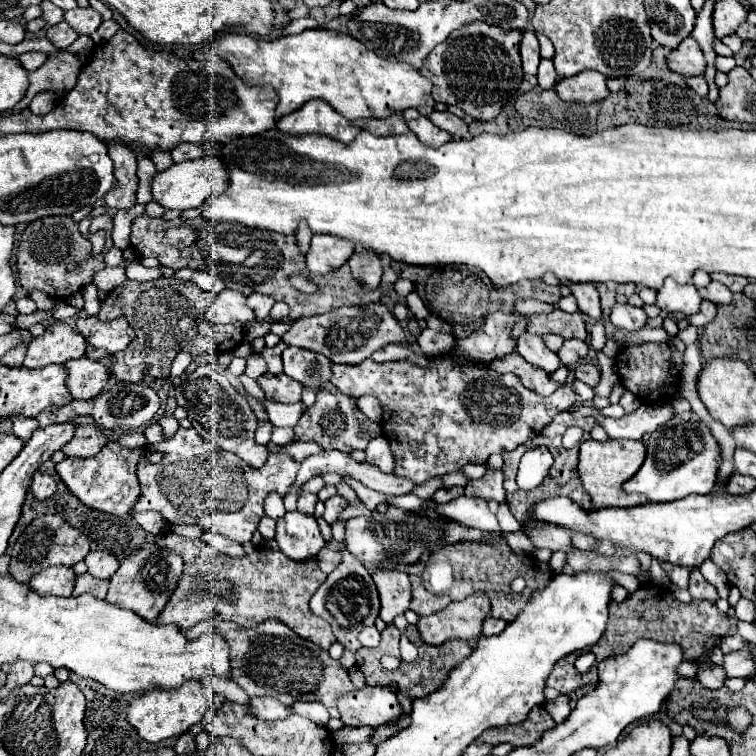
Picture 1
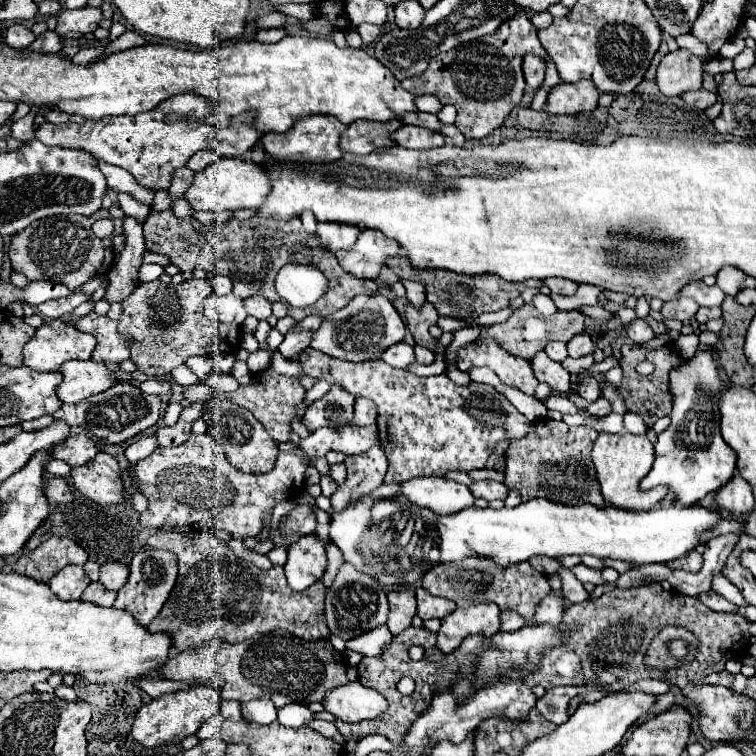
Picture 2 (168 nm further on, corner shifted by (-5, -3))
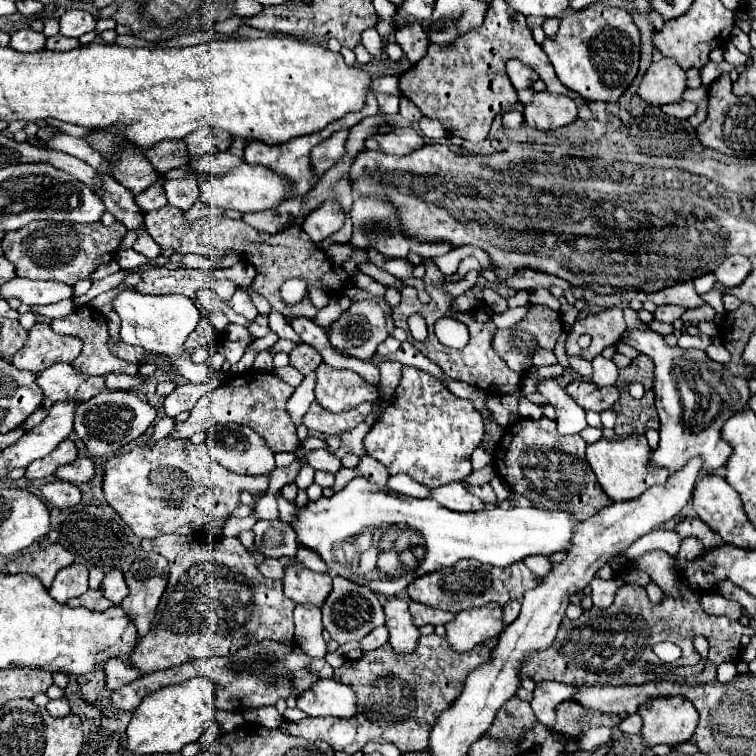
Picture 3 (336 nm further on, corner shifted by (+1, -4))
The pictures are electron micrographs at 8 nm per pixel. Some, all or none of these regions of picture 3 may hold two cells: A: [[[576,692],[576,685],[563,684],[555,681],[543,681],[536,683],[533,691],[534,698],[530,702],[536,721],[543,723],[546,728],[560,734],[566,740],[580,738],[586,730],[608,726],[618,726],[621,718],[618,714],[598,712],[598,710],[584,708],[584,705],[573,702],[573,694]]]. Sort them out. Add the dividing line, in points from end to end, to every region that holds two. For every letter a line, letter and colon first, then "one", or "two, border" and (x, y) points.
A: two, border (570, 699), (565, 699), (555, 709), (555, 720), (551, 729)

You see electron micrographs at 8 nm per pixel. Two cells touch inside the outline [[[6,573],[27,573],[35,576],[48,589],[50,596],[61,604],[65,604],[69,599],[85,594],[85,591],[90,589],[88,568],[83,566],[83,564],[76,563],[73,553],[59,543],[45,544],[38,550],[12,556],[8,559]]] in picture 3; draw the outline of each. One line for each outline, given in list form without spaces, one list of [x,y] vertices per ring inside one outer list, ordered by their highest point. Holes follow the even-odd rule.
[[[45,544],[40,549],[25,554],[16,554],[8,559],[6,573],[27,573],[35,576],[45,586],[51,588],[55,575],[66,566],[76,563],[75,556],[62,544]]]
[[[73,563],[57,572],[48,591],[55,601],[65,604],[69,599],[81,596],[89,589],[88,568],[83,564]]]

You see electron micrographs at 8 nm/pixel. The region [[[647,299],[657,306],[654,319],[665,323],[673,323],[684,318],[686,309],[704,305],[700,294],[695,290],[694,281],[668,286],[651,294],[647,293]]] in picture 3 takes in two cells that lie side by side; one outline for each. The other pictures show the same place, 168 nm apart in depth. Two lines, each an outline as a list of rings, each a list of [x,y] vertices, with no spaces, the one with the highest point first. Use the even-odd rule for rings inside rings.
[[[694,281],[668,286],[657,292],[651,292],[651,294],[647,293],[647,299],[656,306],[676,305],[692,309],[704,305],[700,294],[695,290]]]
[[[661,305],[657,306],[654,313],[654,319],[659,322],[673,323],[675,320],[684,318],[684,312],[686,308],[676,305]]]

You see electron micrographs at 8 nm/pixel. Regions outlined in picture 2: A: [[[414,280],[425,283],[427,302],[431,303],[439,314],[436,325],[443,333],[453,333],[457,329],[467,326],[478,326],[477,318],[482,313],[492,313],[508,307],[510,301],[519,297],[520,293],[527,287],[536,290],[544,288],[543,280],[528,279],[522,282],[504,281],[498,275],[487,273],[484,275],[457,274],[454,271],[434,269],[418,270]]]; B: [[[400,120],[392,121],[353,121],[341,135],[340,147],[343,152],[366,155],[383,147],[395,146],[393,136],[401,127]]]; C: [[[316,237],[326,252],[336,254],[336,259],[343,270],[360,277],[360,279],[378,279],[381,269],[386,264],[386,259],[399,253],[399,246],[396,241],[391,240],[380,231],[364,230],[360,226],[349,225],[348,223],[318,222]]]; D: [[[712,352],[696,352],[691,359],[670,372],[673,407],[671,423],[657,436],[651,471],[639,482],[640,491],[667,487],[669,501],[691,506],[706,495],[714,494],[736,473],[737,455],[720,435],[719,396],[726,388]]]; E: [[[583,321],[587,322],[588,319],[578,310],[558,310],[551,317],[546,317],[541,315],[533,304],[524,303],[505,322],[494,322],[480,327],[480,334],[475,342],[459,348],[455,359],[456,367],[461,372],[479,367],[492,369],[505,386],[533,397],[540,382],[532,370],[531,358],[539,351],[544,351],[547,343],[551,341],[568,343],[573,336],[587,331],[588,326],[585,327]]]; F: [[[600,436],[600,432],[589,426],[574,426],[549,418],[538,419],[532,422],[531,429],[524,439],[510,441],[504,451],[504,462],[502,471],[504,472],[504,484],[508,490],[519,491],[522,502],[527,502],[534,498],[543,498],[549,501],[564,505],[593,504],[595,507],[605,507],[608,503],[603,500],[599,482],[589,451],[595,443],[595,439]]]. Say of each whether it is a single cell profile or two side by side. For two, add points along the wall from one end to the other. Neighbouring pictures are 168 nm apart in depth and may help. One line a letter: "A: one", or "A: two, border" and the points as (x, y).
A: two, border (439, 316), (442, 314), (453, 318), (461, 318), (469, 325)
B: one
C: two, border (361, 229), (356, 241), (349, 248), (340, 249), (335, 253)
D: one
E: two, border (471, 345), (477, 345), (484, 339), (492, 339), (506, 352), (529, 360)
F: one

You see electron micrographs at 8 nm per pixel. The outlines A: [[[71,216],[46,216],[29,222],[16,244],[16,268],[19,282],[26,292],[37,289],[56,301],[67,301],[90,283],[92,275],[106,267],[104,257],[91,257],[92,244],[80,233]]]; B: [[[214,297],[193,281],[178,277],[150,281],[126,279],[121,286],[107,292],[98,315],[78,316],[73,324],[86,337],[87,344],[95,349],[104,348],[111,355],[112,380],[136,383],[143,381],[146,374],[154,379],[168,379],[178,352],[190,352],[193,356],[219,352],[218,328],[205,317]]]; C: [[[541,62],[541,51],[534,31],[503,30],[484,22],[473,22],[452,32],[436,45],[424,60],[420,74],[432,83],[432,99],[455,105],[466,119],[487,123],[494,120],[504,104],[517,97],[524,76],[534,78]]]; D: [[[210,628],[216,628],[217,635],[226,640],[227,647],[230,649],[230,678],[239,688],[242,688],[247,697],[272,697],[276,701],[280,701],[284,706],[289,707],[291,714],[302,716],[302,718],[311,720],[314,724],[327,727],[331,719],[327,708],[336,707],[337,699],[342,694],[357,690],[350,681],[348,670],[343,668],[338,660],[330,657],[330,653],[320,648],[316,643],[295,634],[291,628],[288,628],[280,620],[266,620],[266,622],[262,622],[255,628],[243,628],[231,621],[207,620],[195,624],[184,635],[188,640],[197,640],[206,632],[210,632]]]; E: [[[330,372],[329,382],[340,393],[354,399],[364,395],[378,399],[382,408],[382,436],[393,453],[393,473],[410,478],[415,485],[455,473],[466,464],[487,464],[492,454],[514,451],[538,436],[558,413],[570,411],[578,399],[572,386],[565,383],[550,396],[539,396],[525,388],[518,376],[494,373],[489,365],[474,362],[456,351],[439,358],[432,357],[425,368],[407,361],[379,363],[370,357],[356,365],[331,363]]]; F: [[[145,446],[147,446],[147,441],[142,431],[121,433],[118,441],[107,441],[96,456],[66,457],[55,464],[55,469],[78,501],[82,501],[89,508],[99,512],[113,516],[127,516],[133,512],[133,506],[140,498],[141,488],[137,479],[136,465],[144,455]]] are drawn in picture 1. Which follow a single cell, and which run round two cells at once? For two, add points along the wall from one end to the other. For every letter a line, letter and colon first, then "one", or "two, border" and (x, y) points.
A: one
B: two, border (97, 317), (111, 319), (124, 316), (134, 331), (135, 336), (126, 347), (111, 355)
C: two, border (523, 31), (518, 51), (524, 75)
D: two, border (288, 706), (294, 701), (315, 700), (327, 707)
E: one
F: two, border (117, 443), (128, 448), (142, 449)

